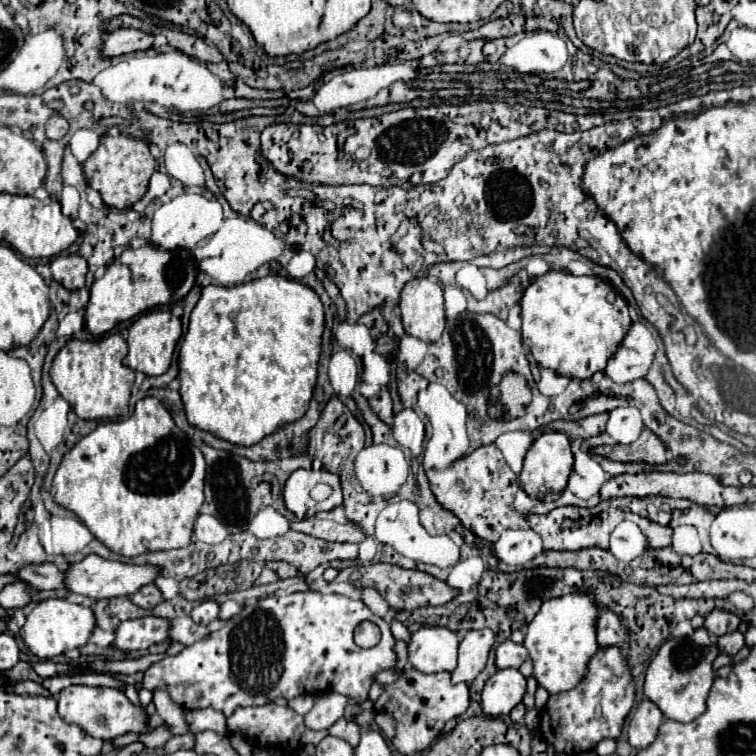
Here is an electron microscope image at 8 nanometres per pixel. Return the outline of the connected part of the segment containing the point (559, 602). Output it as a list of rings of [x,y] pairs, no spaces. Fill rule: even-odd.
[[[566,594],[542,604],[540,612],[526,628],[522,646],[532,660],[532,676],[548,694],[558,694],[574,688],[588,670],[588,662],[598,652],[596,618],[600,606],[590,594]]]

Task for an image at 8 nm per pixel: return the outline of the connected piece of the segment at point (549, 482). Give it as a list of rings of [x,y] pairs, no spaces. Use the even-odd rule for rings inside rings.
[[[544,432],[540,434],[524,458],[524,468],[520,472],[520,484],[530,498],[542,500],[546,492],[562,492],[568,484],[568,476],[572,472],[574,456],[570,450],[570,440],[562,432]]]

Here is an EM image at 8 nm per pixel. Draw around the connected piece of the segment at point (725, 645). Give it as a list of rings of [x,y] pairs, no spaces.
[[[738,630],[718,638],[718,648],[720,648],[720,654],[734,656],[734,654],[736,654],[736,652],[738,652],[742,646],[744,646],[744,636],[742,636]]]

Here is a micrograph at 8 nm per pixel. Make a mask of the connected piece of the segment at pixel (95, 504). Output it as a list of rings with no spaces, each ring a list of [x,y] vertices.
[[[142,398],[128,420],[102,422],[94,432],[84,436],[68,450],[56,470],[52,494],[54,500],[74,512],[86,528],[108,550],[122,556],[138,556],[144,552],[186,548],[192,536],[192,524],[204,502],[206,460],[202,452],[174,424],[168,410],[158,398]]]

